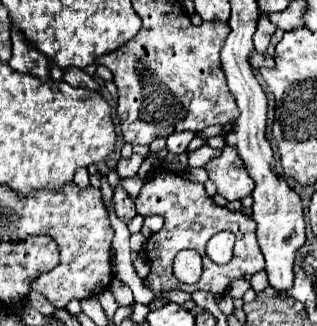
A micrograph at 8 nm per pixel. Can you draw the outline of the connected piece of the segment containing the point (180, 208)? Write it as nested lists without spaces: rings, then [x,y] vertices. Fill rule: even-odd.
[[[159,169],[155,173],[155,177],[143,185],[139,197],[135,199],[135,205],[137,205],[137,213],[145,213],[145,215],[163,213],[163,217],[165,217],[163,229],[159,233],[151,235],[145,245],[145,253],[151,263],[151,273],[145,277],[145,285],[153,291],[157,301],[167,301],[165,295],[169,291],[187,291],[187,293],[209,291],[213,295],[223,295],[227,291],[227,287],[231,285],[231,281],[241,279],[245,275],[255,275],[257,271],[263,269],[263,257],[261,257],[261,251],[257,249],[257,239],[255,239],[255,221],[251,217],[243,215],[241,211],[229,211],[227,207],[219,207],[205,193],[205,187],[201,183],[193,183],[167,169]],[[223,229],[233,231],[237,241],[235,241],[233,259],[225,265],[217,265],[207,257],[205,245],[215,233],[219,233]],[[183,249],[195,249],[203,259],[203,277],[193,285],[181,283],[173,275],[173,259]]]

